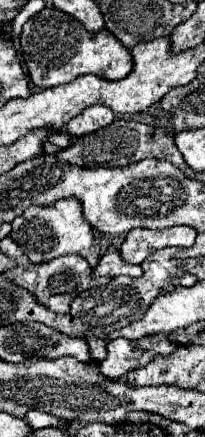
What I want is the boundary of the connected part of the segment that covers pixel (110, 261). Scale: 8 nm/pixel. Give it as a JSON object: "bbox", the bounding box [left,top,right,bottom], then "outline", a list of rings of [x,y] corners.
{"bbox":[92,252,142,276],"outline":[[[104,252],[98,266],[92,270],[92,276],[120,276],[120,274],[126,274],[126,276],[142,276],[142,268],[140,266],[134,266],[134,264],[126,264],[118,252]]]}

